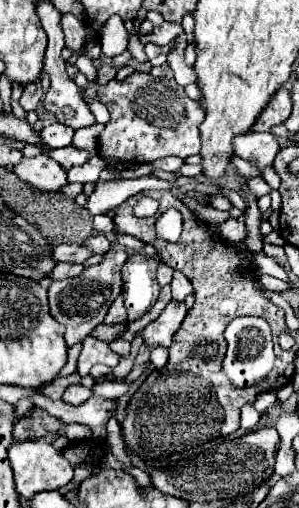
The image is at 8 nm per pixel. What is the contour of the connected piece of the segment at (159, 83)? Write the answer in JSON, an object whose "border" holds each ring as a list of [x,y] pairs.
{"border":[[[133,73],[123,81],[109,81],[105,87],[91,83],[85,91],[85,101],[99,99],[107,105],[111,119],[99,135],[99,153],[125,163],[151,163],[169,155],[187,159],[199,155],[201,139],[199,125],[205,111],[191,101],[175,79],[155,79],[149,73]]]}

